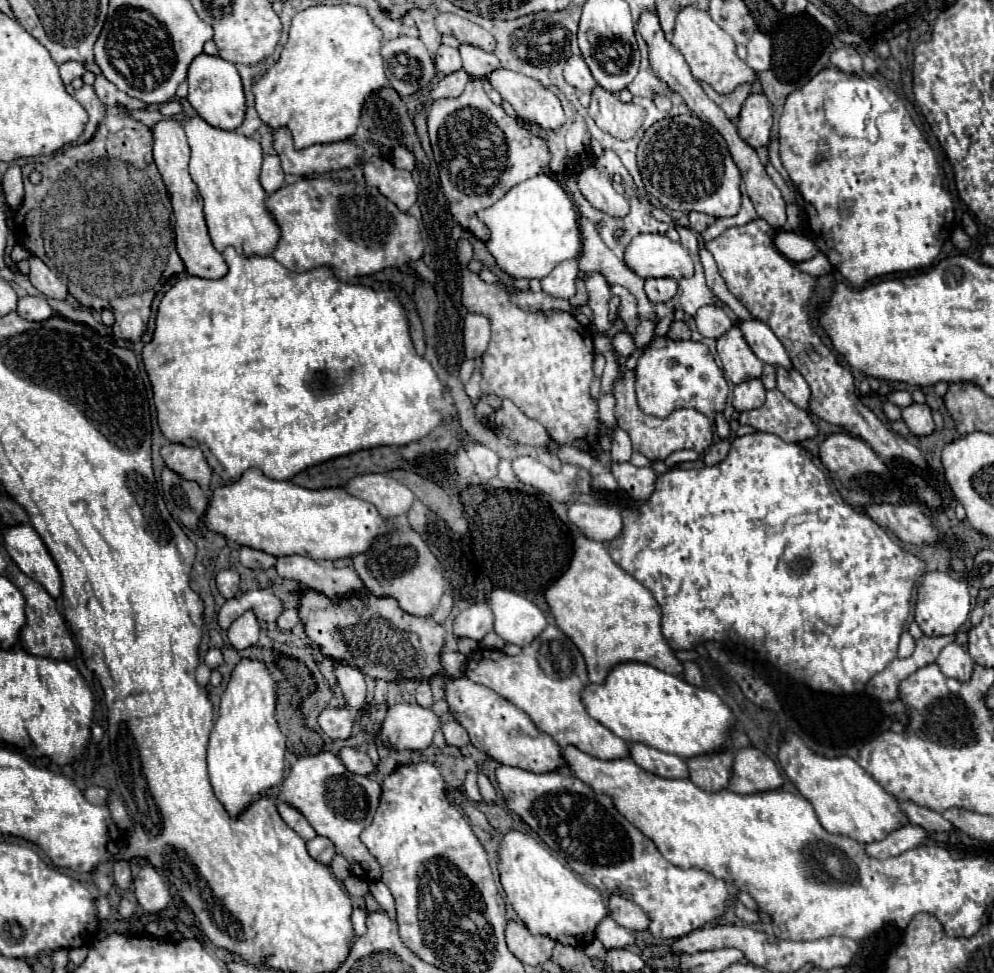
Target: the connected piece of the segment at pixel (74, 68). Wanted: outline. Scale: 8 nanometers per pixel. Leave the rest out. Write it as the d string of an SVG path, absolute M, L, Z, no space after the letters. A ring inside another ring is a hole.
M68 61L61 64L61 67L59 67L59 72L64 84L69 85L75 78L82 77L85 73L85 69L81 63Z

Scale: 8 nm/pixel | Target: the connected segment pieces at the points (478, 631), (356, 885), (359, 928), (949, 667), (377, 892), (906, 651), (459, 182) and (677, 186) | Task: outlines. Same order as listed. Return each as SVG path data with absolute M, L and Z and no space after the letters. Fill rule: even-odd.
M474 603L466 611L454 617L454 635L456 639L474 639L480 641L486 633L492 631L492 615L486 603Z
M350 877L350 881L344 881L344 885L348 887L348 893L350 895L366 895L368 893L368 883L364 883L362 879L358 877Z
M362 907L354 909L354 913L352 913L352 925L354 925L356 939L366 933L366 919L368 919L368 911L366 909L362 909Z
M958 643L944 647L937 664L947 677L958 679L961 683L969 680L973 672L973 664L967 664L967 651Z
M372 881L372 883L370 883L370 893L372 893L374 899L382 905L382 909L384 909L392 919L396 919L396 913L394 913L394 899L392 899L388 887L386 887L382 881Z
M908 631L902 633L900 637L900 647L898 647L898 657L910 657L914 651L914 639L910 637Z
M470 79L460 97L438 101L428 109L428 133L440 171L440 185L450 203L450 213L462 227L482 241L488 239L488 231L478 221L476 211L498 201L514 185L540 175L550 161L544 141L524 123L508 117L502 107L494 105L484 93L480 79ZM458 155L468 157L464 163L466 167L460 167L458 175L452 177L450 163Z
M678 115L656 121L644 131L644 137L638 145L638 169L642 173L644 187L648 195L658 197L666 207L682 213L700 211L712 217L734 217L740 211L740 171L732 161L724 137L708 123L696 115Z

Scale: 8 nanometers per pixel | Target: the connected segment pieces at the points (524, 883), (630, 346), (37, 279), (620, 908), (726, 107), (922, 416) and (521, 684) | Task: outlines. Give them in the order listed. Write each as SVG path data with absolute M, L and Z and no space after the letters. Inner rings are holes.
M510 829L502 835L498 845L498 871L510 905L532 935L546 935L564 945L586 947L594 939L596 925L608 915L600 891L584 883L570 867L562 865L530 833Z
M616 333L616 337L614 337L614 351L618 353L618 355L632 355L632 351L636 349L636 345L634 345L634 341L632 341L632 337L628 335L628 333Z
M30 257L30 283L46 297L52 299L66 299L68 289L66 285L38 259L38 257Z
M612 895L608 907L610 907L610 917L620 927L624 927L628 931L648 931L650 917L634 901L630 901L626 897L620 897L620 895Z
M702 83L702 89L704 89L706 95L728 115L728 119L734 119L734 117L740 113L744 99L750 95L752 85L742 85L742 87L738 87L738 89L736 89L734 93L730 93L730 95L718 95L708 83Z
M912 403L910 407L902 409L902 417L910 431L918 431L918 435L932 435L934 433L934 421L928 405Z
M548 625L520 655L510 657L496 649L478 649L472 653L464 675L480 685L490 687L518 709L526 711L534 725L548 733L562 749L568 745L596 759L628 757L628 743L616 737L610 729L594 721L580 703L580 691L588 683L586 665L576 645L554 625Z

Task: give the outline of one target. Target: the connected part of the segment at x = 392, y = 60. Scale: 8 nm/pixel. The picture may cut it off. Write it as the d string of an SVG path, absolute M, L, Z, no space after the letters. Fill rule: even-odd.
M396 37L384 41L382 57L386 77L390 85L400 93L400 97L414 95L418 89L426 87L436 75L430 53L418 37ZM404 67L408 67L408 71L404 71Z

